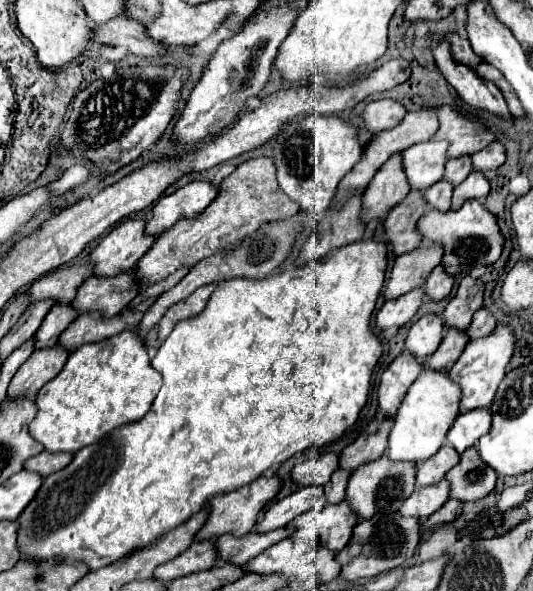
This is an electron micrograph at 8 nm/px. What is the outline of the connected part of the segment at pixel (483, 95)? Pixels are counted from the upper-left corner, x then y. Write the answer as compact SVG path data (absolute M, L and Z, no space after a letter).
M439 38L439 42L433 48L433 56L435 56L435 62L437 62L441 74L445 76L445 80L459 92L459 96L469 106L483 108L483 110L503 116L507 120L513 118L503 100L501 90L493 82L477 76L471 66L457 62L453 58L451 46L449 46L449 42L445 42L445 38Z

